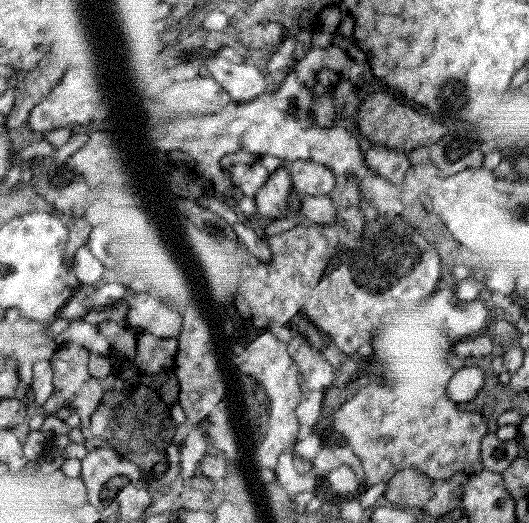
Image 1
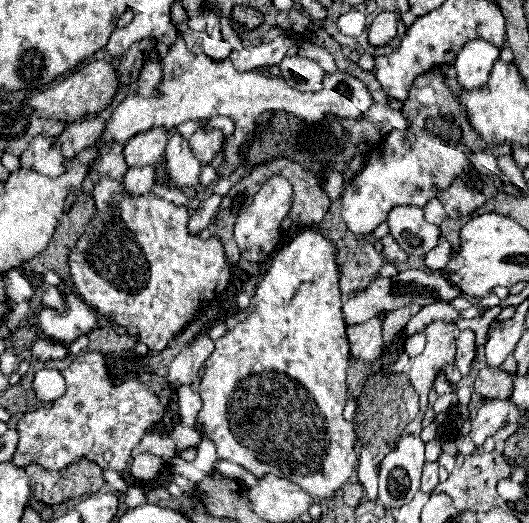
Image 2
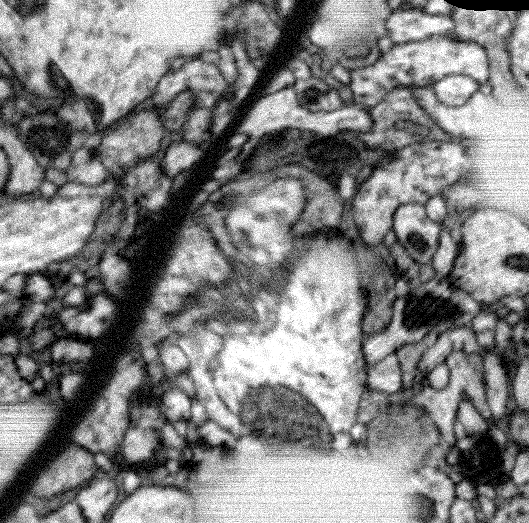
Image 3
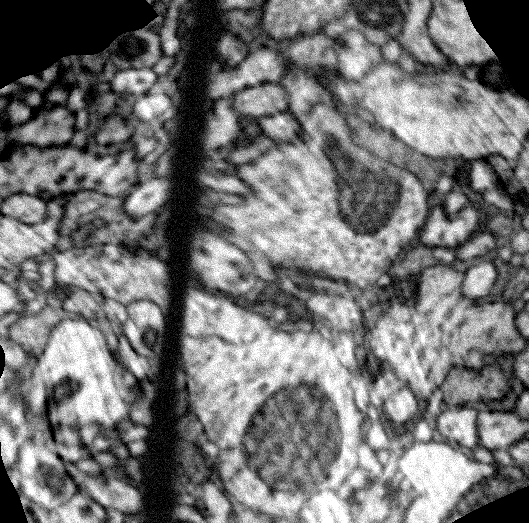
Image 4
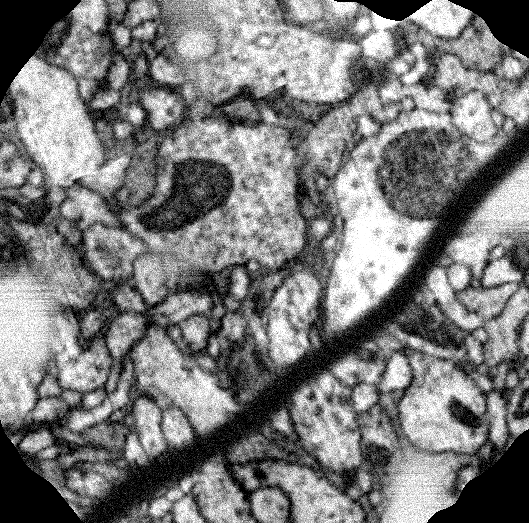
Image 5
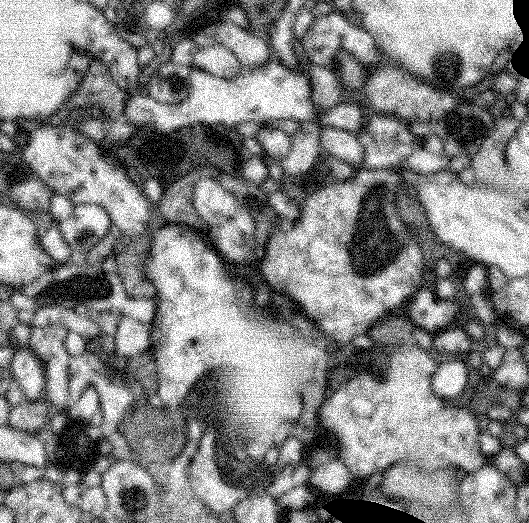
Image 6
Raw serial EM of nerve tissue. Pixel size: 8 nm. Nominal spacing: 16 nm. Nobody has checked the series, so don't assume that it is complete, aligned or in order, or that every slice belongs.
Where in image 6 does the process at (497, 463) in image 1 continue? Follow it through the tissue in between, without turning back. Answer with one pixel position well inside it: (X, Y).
(491, 446)

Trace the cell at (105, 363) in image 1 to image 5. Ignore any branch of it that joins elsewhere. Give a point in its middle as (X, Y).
(458, 276)

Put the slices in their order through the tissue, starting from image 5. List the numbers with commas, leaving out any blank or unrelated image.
5, 6, 3, 4, 2, 1

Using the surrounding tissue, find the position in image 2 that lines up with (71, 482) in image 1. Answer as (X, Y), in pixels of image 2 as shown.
(432, 464)

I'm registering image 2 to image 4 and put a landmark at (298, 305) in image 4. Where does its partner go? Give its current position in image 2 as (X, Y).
(227, 300)

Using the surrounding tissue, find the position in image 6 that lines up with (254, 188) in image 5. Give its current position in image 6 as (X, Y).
(334, 279)

